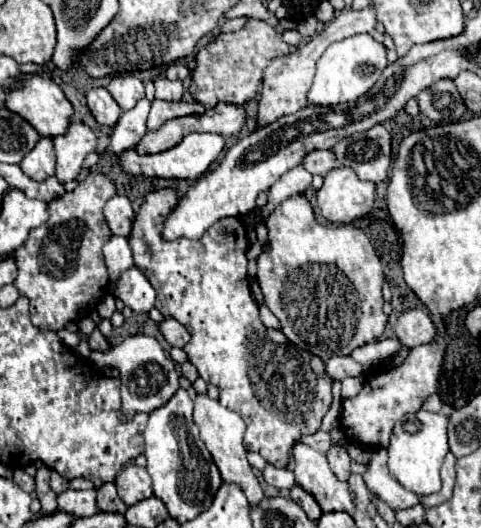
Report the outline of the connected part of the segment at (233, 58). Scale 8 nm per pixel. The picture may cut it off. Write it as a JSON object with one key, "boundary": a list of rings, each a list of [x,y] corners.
{"boundary":[[[249,18],[241,30],[219,34],[215,42],[205,44],[197,52],[197,68],[191,74],[189,92],[197,102],[203,102],[207,108],[215,108],[219,102],[243,106],[259,92],[261,72],[269,64],[269,60],[287,54],[289,44],[267,22]]]}

